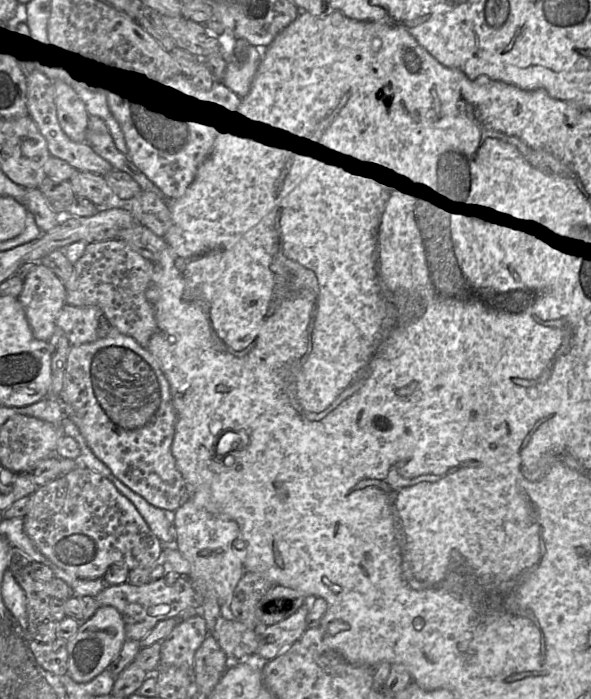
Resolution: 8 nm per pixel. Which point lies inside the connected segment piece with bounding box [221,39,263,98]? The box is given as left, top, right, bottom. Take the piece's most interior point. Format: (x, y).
(239, 73)

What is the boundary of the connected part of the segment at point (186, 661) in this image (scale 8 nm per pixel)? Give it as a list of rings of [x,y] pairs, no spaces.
[[[201,615],[182,621],[161,641],[159,667],[176,666],[192,671],[195,652],[207,635],[206,623]]]

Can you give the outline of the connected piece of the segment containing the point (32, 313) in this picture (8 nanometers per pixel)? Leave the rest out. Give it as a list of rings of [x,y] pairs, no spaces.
[[[41,262],[28,273],[18,297],[33,336],[49,341],[56,318],[66,304],[66,288],[59,277]]]

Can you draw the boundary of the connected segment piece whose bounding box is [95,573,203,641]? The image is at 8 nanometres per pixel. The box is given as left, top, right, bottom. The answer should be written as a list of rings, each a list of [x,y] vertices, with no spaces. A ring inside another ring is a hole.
[[[167,573],[163,578],[139,586],[129,583],[106,586],[95,599],[99,606],[116,608],[124,621],[126,639],[138,641],[160,621],[172,618],[188,608],[200,607],[203,602],[203,598],[193,589],[189,577]]]

